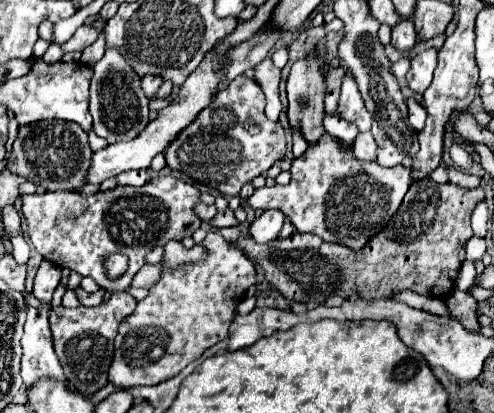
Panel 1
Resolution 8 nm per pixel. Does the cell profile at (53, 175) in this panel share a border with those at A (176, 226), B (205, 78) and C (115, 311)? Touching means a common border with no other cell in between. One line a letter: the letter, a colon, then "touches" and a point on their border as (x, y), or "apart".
A: touches (58, 190)
B: touches (88, 168)
C: apart

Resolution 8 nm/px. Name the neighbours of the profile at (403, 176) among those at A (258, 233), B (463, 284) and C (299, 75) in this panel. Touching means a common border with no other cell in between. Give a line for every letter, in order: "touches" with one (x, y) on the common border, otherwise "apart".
A: touches (277, 209)
B: apart
C: touches (317, 140)

